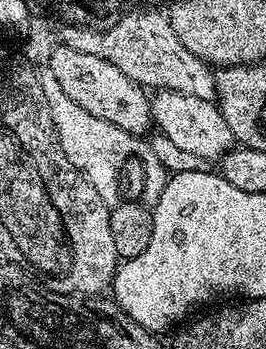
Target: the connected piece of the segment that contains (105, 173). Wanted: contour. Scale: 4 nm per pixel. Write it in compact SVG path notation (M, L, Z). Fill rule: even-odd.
M45 69L40 72L41 88L49 102L53 127L57 130L57 141L61 145L61 152L75 165L75 169L85 180L93 186L95 193L103 202L116 205L122 202L121 195L121 166L128 161L132 155L141 151L142 140L136 135L127 133L111 121L103 121L99 117L91 117L83 105L75 105L63 89L59 89L59 81L55 81L55 73Z

